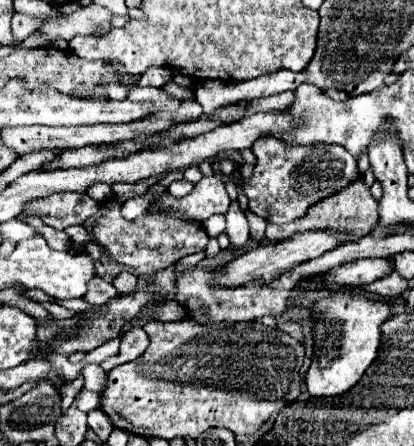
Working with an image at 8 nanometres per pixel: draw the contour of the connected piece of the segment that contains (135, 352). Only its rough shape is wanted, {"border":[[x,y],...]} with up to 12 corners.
{"border":[[142,327],[128,329],[118,355],[102,361],[110,371],[138,359],[146,351],[148,335]]}

